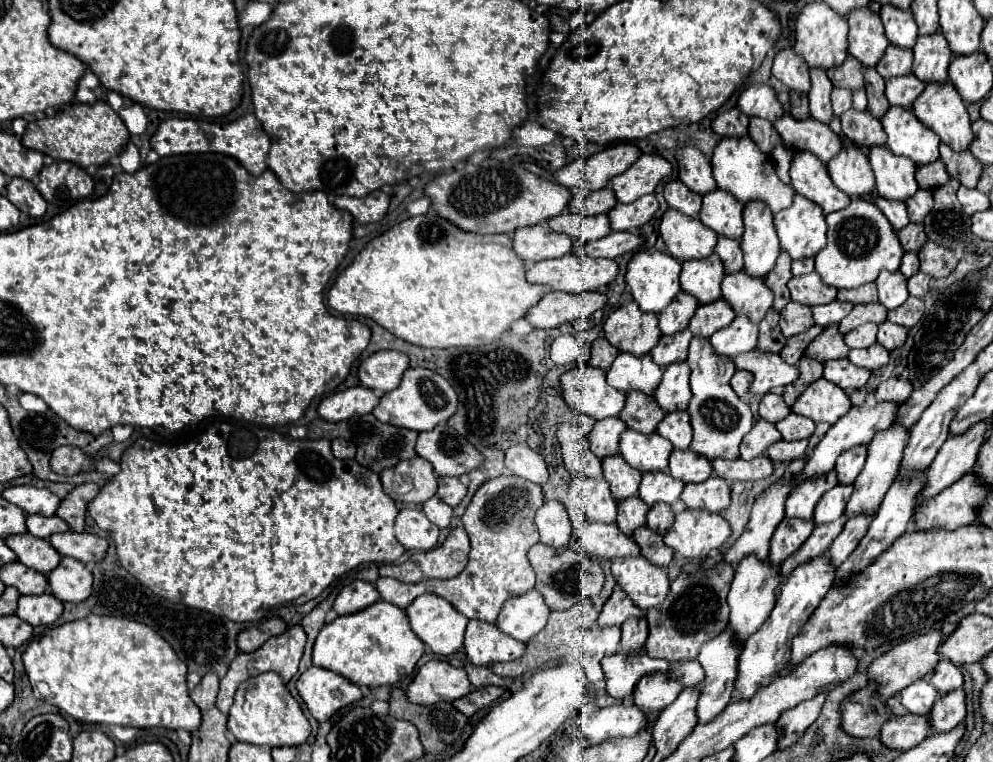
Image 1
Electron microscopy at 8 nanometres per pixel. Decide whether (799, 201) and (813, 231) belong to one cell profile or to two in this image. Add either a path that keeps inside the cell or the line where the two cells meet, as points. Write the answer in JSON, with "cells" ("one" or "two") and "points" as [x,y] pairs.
{"cells":"one","points":[[794,221]]}

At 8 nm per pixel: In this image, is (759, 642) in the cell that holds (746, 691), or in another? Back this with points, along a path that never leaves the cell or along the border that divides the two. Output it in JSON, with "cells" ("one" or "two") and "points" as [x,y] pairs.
{"cells":"one","points":[[762,658]]}

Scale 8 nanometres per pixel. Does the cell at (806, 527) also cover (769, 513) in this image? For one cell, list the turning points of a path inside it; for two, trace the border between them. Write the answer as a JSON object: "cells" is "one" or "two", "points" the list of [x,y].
{"cells":"two","points":[[768,559],[771,538],[773,537],[773,534],[775,533],[777,526],[781,523],[781,520],[784,520],[786,517]]}

